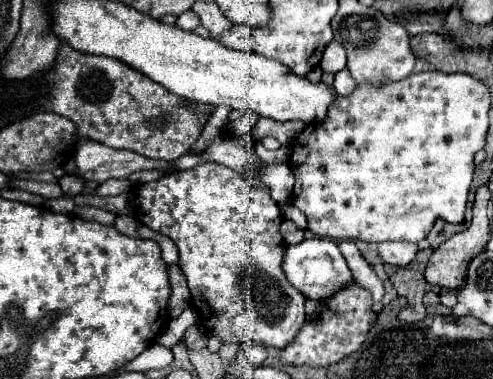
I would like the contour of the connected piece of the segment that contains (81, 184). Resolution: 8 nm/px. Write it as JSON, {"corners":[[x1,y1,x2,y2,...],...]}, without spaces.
{"corners":[[62,177,60,185,62,185,62,191,66,195,78,195,84,191,86,181,80,181,80,177]]}

